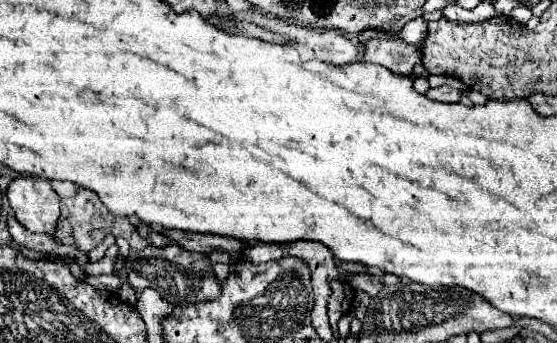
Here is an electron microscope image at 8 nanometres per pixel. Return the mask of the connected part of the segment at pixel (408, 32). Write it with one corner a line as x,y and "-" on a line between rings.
421,17
409,21
409,23
401,29
401,39
403,39
405,43
411,43
411,45
421,45
421,41
425,39
425,21
423,21

